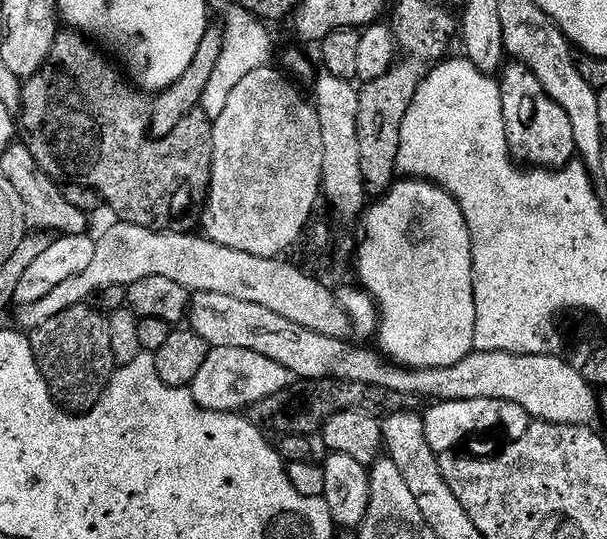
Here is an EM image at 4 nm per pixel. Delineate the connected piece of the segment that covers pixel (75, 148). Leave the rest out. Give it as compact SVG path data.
M71 28L61 29L59 33L57 33L54 44L50 48L50 56L46 56L46 64L42 64L42 68L39 72L34 75L33 78L27 79L22 86L18 122L22 127L23 145L30 148L30 156L34 156L34 160L38 160L42 172L52 175L52 177L57 180L68 178L64 180L78 186L89 186L95 194L100 195L101 199L106 203L106 206L109 206L109 208L117 214L115 217L119 219L119 221L129 222L138 228L146 228L147 230L167 231L169 228L183 227L180 225L182 225L183 222L190 221L192 213L194 213L195 210L197 213L202 200L208 197L208 185L212 179L213 119L208 118L204 110L198 109L194 112L190 112L190 116L186 116L186 120L182 120L182 124L178 124L178 128L174 128L174 132L170 132L170 136L166 136L165 138L152 138L150 140L148 121L152 115L152 108L149 99L144 99L147 97L145 97L115 65L112 65L113 67L108 66L107 61L109 62L109 59L105 57L89 39L85 38L83 34Z

